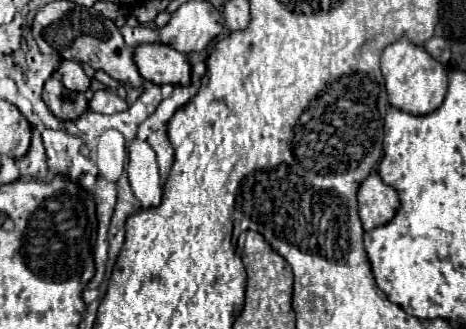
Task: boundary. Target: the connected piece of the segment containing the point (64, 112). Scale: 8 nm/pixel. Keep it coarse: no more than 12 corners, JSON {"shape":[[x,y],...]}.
{"shape":[[59,73],[45,83],[43,101],[61,121],[89,109],[87,93],[65,89]]}

